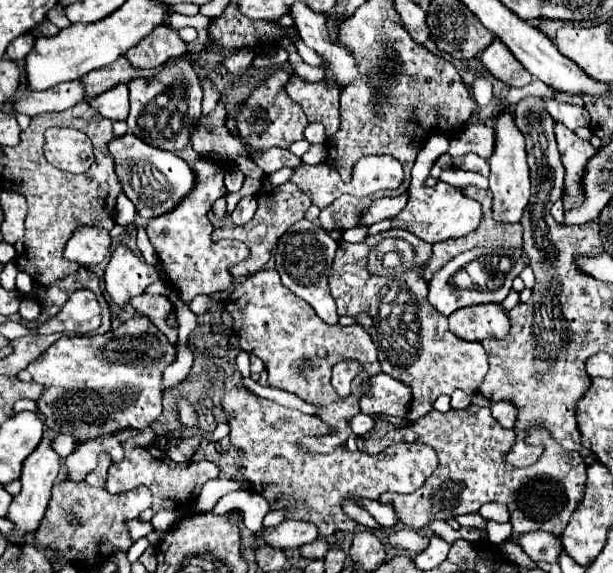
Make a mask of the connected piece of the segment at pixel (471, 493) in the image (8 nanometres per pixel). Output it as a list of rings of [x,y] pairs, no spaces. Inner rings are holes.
[[[467,406],[465,410],[449,410],[441,414],[437,410],[415,420],[409,426],[397,428],[387,420],[377,420],[375,428],[357,440],[361,452],[383,452],[393,442],[423,442],[439,452],[439,468],[427,482],[413,494],[391,494],[379,496],[381,504],[391,504],[397,518],[409,528],[423,528],[433,520],[451,520],[457,514],[477,514],[487,502],[499,502],[509,506],[515,534],[543,528],[557,536],[567,526],[569,516],[583,498],[585,464],[579,454],[563,450],[551,442],[541,458],[529,468],[507,468],[503,464],[503,452],[509,450],[515,438],[513,430],[499,428],[489,408]]]

